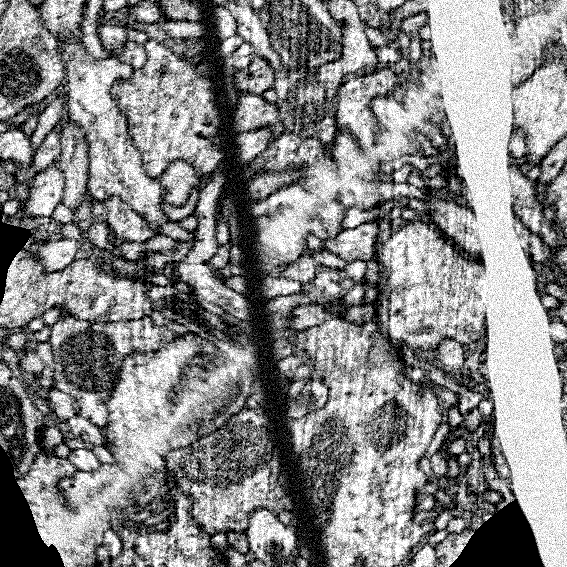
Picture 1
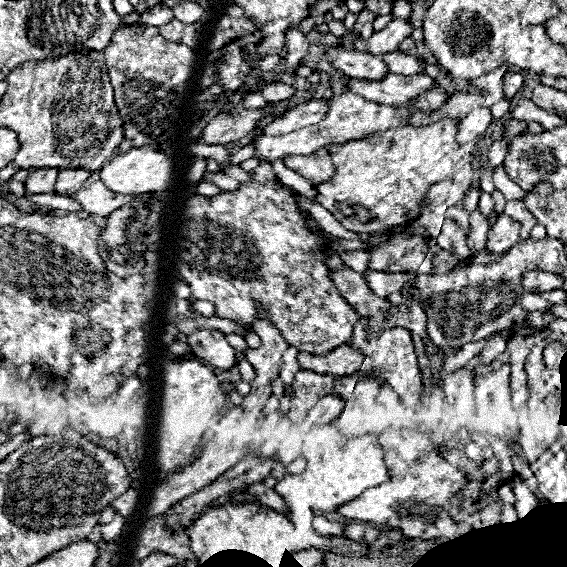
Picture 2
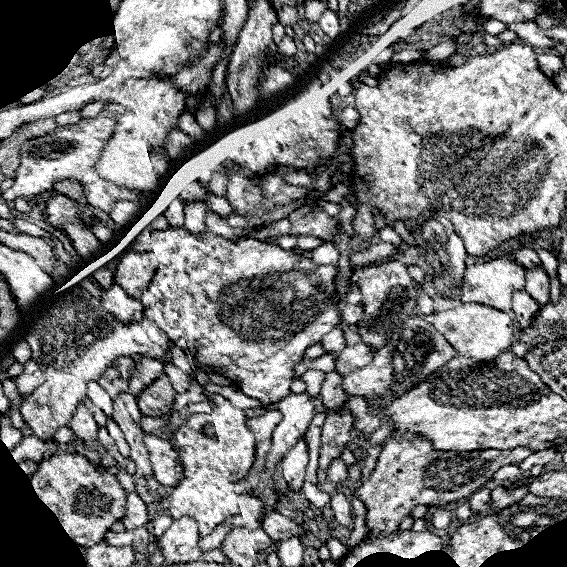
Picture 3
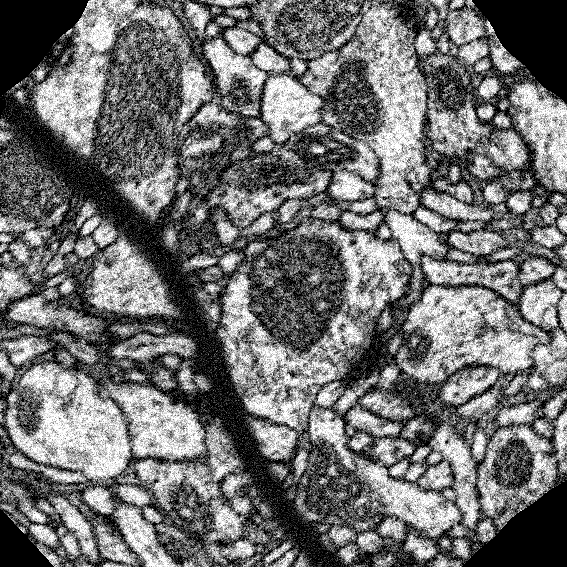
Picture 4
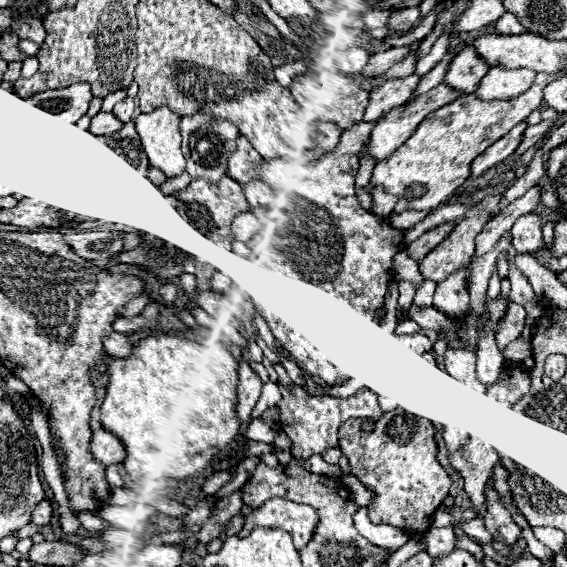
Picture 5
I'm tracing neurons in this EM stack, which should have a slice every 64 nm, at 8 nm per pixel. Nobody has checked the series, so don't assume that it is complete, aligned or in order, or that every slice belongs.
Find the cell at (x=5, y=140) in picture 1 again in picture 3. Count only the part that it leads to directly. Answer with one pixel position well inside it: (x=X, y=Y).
(x=290, y=553)

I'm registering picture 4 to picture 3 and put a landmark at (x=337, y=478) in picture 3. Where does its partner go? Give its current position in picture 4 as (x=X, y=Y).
(x=470, y=196)

